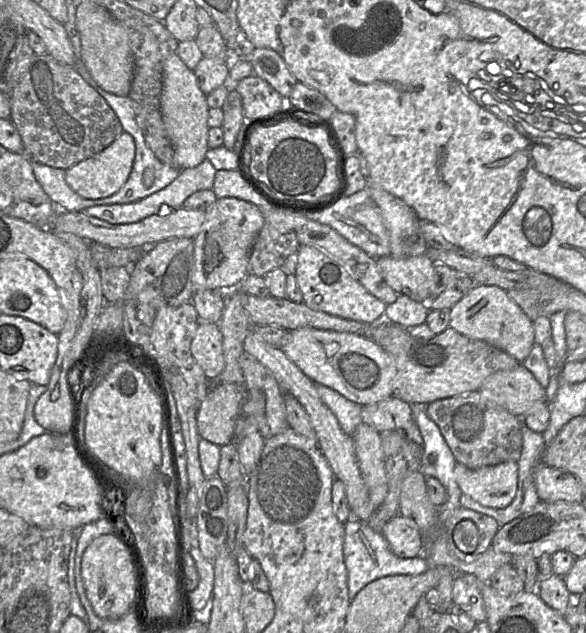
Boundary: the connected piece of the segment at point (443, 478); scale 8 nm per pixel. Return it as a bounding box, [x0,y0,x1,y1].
[410,404,463,524]

